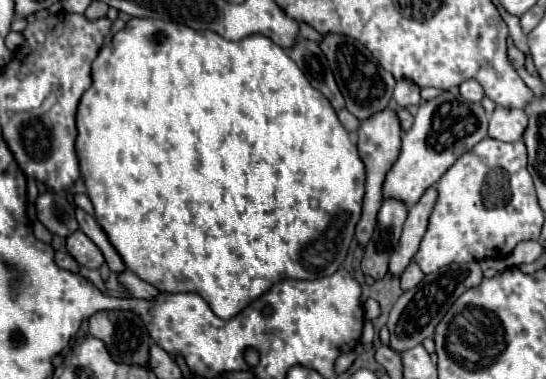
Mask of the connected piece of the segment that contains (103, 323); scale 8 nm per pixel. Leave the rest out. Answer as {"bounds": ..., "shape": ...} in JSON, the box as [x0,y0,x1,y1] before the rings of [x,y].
{"bounds":[89,309,149,363],"shape":[[[129,309],[99,311],[89,317],[89,335],[105,341],[119,363],[149,363],[149,333],[143,319]]]}

